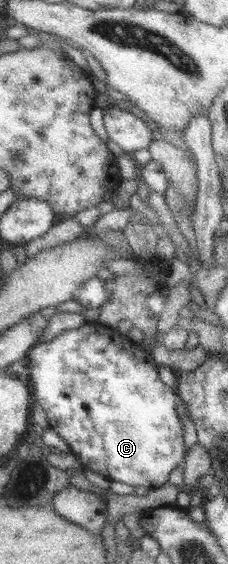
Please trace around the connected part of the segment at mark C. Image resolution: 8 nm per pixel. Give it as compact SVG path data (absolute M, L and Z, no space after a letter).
M94 316L88 322L77 329L62 332L49 342L38 342L27 353L28 380L34 385L34 396L46 411L49 428L55 430L58 436L71 449L71 456L81 462L83 469L100 474L108 481L121 482L132 487L144 486L146 489L158 489L169 482L169 475L184 461L185 443L183 438L182 424L178 417L176 405L179 394L174 388L166 386L159 377L162 369L154 362L151 353L146 352L140 343L134 342L128 335L120 333L116 327L104 325L96 320Z

